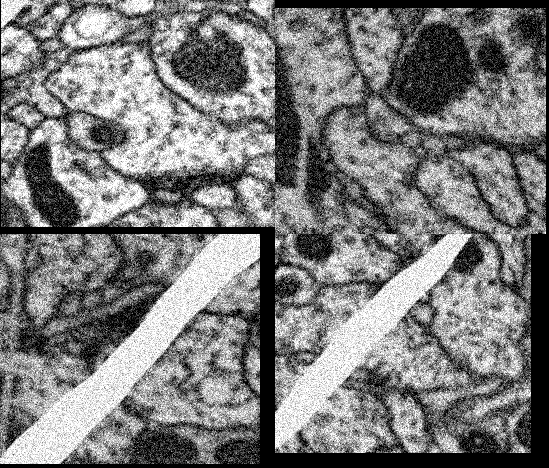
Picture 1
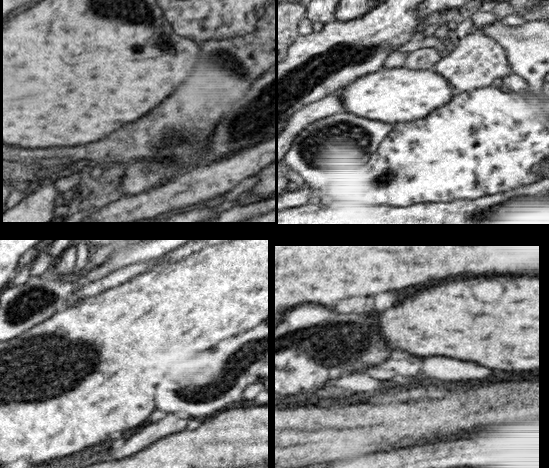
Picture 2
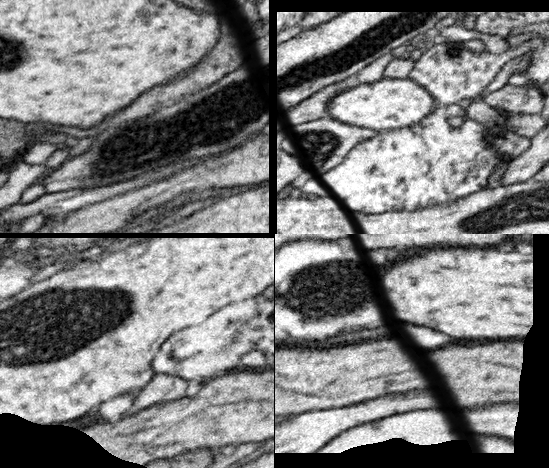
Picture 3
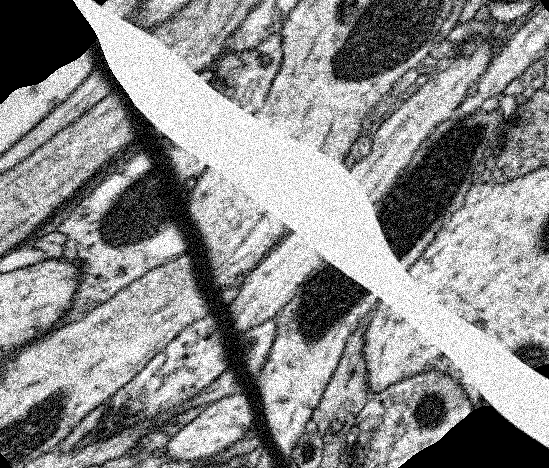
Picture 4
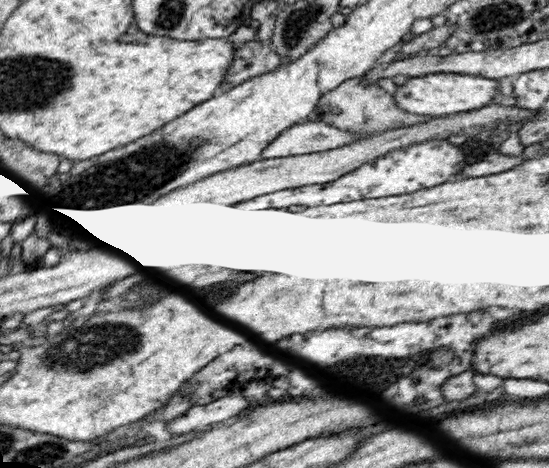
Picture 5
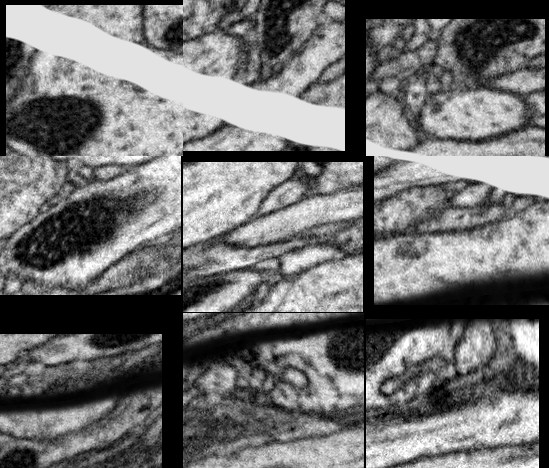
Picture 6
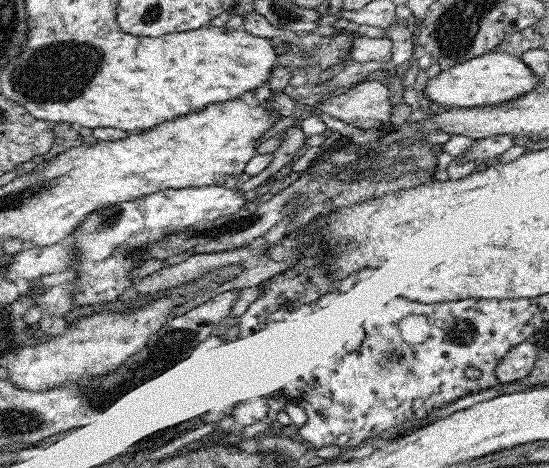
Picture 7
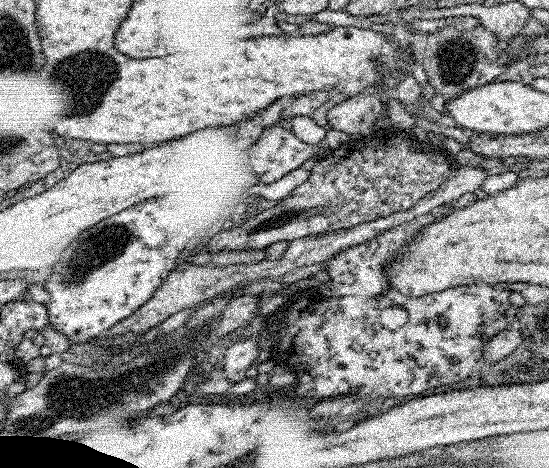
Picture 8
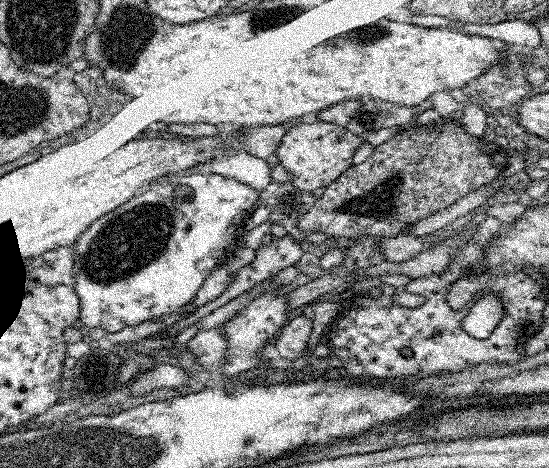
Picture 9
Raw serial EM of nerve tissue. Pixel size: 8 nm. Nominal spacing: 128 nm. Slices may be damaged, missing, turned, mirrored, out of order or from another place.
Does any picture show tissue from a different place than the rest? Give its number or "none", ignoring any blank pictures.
1

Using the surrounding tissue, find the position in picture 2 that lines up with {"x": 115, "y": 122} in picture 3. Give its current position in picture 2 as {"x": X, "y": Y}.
{"x": 125, "y": 145}

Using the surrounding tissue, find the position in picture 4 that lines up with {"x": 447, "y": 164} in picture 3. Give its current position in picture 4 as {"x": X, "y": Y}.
{"x": 138, "y": 409}

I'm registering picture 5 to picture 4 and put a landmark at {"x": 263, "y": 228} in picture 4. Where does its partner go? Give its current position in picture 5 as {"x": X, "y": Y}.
{"x": 218, "y": 296}

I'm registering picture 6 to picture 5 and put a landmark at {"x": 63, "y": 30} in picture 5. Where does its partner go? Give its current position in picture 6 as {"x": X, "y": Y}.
{"x": 72, "y": 76}

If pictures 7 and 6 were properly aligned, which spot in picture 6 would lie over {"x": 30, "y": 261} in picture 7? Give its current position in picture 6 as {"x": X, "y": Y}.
{"x": 21, "y": 353}

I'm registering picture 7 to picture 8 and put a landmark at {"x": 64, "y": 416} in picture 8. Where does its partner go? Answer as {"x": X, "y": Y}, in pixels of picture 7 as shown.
{"x": 71, "y": 406}

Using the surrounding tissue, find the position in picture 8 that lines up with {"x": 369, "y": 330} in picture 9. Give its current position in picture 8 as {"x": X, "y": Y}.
{"x": 333, "y": 334}

